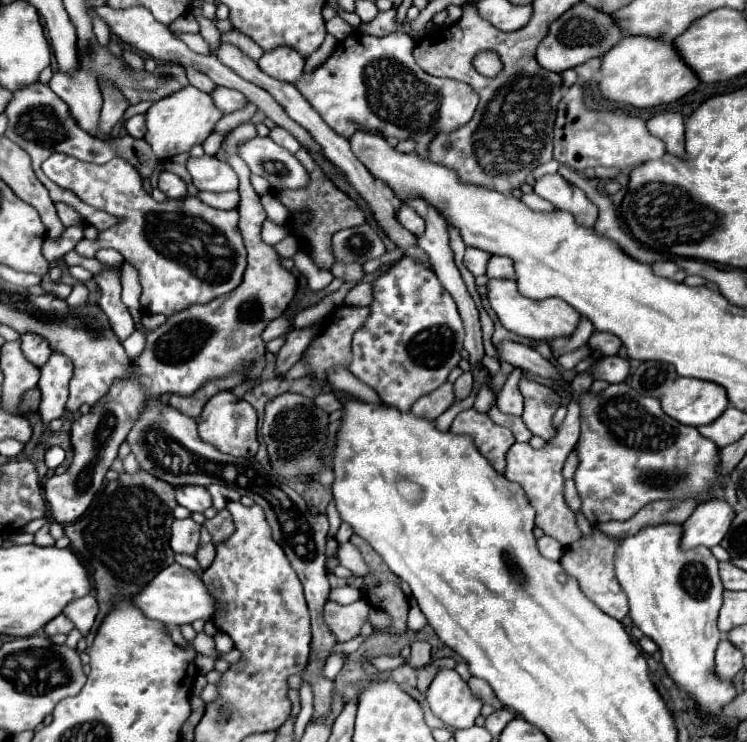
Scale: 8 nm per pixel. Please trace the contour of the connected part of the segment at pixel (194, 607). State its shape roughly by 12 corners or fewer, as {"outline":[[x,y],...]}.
{"outline":[[179,563],[133,597],[167,627],[211,619],[215,601]]}

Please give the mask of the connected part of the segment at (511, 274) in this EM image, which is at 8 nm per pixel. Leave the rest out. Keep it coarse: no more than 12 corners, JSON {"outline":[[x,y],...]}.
{"outline":[[493,255],[487,277],[515,279],[515,265],[509,257]]}

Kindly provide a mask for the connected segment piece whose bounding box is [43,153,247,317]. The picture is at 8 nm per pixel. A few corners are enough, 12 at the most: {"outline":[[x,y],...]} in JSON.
{"outline":[[53,153],[43,173],[119,219],[75,251],[117,249],[141,307],[171,317],[231,293],[235,209],[159,203],[119,157]]}

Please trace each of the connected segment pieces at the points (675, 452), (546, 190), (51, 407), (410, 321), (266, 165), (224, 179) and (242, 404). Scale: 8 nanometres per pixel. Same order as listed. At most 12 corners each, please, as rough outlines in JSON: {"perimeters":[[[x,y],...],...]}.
{"perimeters":[[[629,383],[583,393],[591,525],[719,499],[719,447]],[[559,173],[533,191],[581,227],[595,227],[599,209]],[[51,353],[41,369],[43,425],[65,411],[73,365]],[[409,257],[373,285],[349,371],[407,413],[463,349],[455,301]],[[257,135],[239,155],[271,189],[303,189],[309,173],[269,137]],[[215,156],[188,159],[199,191],[235,191],[237,173]],[[231,391],[197,417],[203,441],[221,453],[253,459],[257,413]]]}

